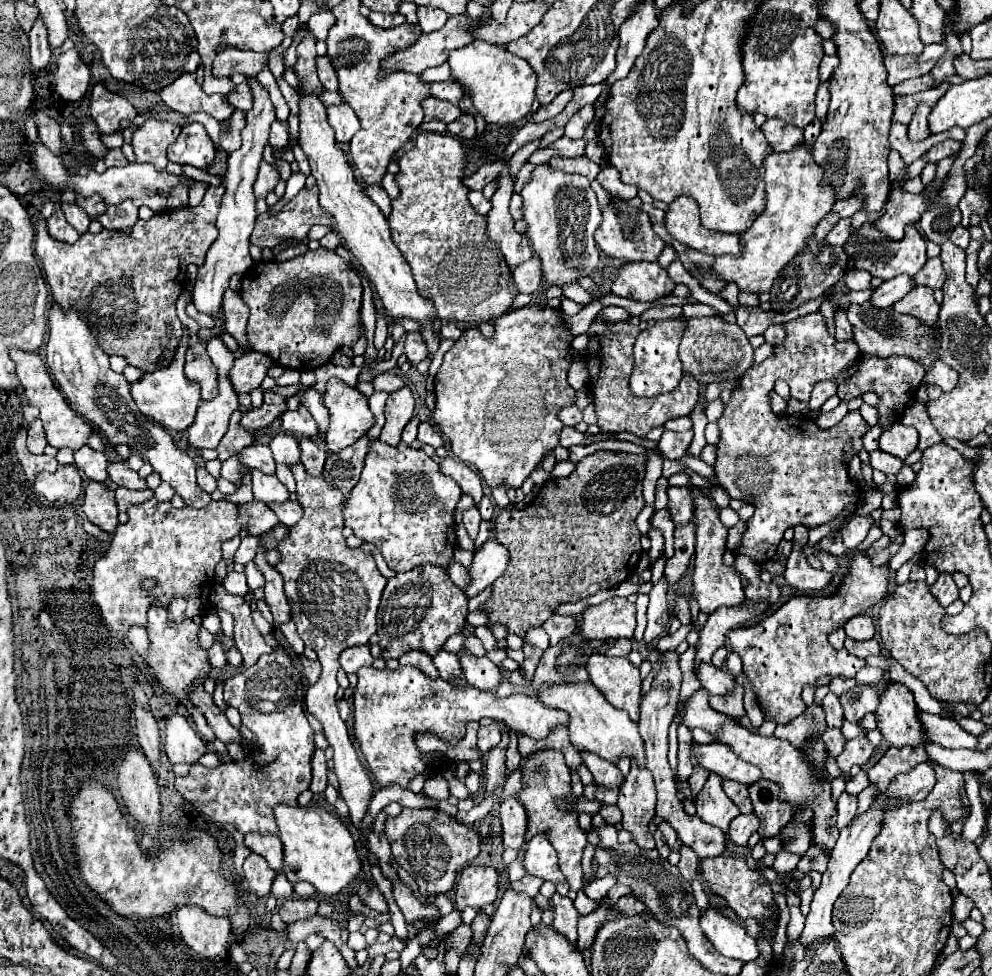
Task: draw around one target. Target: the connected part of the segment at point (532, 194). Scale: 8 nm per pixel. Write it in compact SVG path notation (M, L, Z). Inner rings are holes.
M543 163L531 173L521 197L525 221L529 225L525 235L529 237L531 249L543 261L543 279L547 285L561 287L565 283L577 283L579 277L591 275L599 263L599 251L593 233L601 223L601 209L589 179L553 169L549 163Z

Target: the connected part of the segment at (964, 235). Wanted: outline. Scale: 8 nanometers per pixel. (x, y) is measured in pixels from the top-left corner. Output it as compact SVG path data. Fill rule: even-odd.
M955 227L953 229L953 233L951 233L951 241L959 247L959 249L967 249L967 245L969 245L969 231L965 229L965 227Z

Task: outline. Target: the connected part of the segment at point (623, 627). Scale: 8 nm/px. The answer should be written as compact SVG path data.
M611 597L601 605L589 607L583 613L581 635L585 639L619 639L633 637L635 631L635 605L625 597Z

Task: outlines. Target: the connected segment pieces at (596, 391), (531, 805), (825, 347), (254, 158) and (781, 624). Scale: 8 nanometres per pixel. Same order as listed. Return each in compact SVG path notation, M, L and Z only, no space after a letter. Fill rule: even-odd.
M601 315L595 317L595 321L587 331L589 345L583 357L585 357L585 367L589 371L588 381L591 383L591 391L595 397L593 399L595 413L597 413L597 425L601 433L629 431L637 437L645 437L653 427L661 427L669 419L689 415L698 401L700 384L687 371L683 373L683 379L679 381L675 391L651 399L641 399L631 393L629 378L633 369L633 343L639 333L641 329L637 325L609 323L601 319Z
M543 749L543 751L535 751L529 757L525 757L521 767L523 767L523 779L521 779L523 789L517 793L517 799L525 807L525 813L527 813L525 839L529 841L537 833L547 835L549 843L555 847L555 851L559 855L559 869L565 875L569 887L573 891L581 891L583 883L587 879L583 873L583 867L581 867L583 849L587 847L587 835L579 827L579 821L577 821L579 813L573 809L575 795L571 793L571 771L565 765L565 757L561 751ZM557 799L567 801L567 807L565 809L557 807L555 805Z
M819 311L787 321L783 327L785 339L773 347L771 357L745 371L725 405L725 413L717 421L721 441L717 445L715 477L733 499L755 507L755 515L747 521L747 531L743 533L737 555L747 555L757 563L765 563L775 555L785 529L795 525L817 527L837 517L843 509L857 507L859 487L847 475L843 445L851 441L855 453L861 451L861 437L869 431L869 425L859 411L847 415L839 425L825 431L807 417L803 429L803 419L775 415L771 411L771 391L775 381L785 379L791 397L808 402L816 383L821 379L833 379L859 357L855 341L837 341L829 333ZM807 319L817 321L807 325Z
M249 77L247 83L249 83L251 95L253 95L253 107L245 113L245 127L241 131L243 145L241 145L241 149L237 149L235 153L229 155L229 169L225 175L225 193L221 199L219 217L217 217L219 237L207 251L205 263L199 267L199 275L197 275L197 281L193 287L195 307L201 313L207 313L211 317L221 309L223 293L229 287L229 279L233 275L245 275L253 265L251 255L249 255L249 235L255 227L255 217L257 217L257 209L255 209L257 199L253 195L253 183L257 179L263 149L269 145L269 129L271 129L271 123L275 121L275 109L271 105L267 89L261 83L257 83L255 77Z
M855 553L849 575L833 597L793 597L781 605L773 615L753 627L739 627L729 631L731 649L743 659L743 673L751 679L759 705L777 723L787 723L801 715L803 707L801 689L815 685L823 675L855 677L865 665L865 659L851 655L847 649L833 649L827 643L827 635L843 627L853 615L865 613L887 595L889 567L873 567L865 553Z

